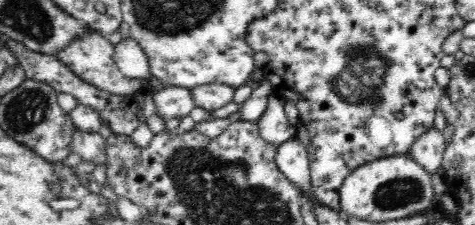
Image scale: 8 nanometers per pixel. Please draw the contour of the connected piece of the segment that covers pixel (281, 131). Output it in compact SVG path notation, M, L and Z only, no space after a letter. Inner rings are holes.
M272 94L268 98L268 106L264 114L261 114L260 120L256 122L260 136L266 142L280 145L297 136L297 127L290 124L284 113L284 103L283 99Z

